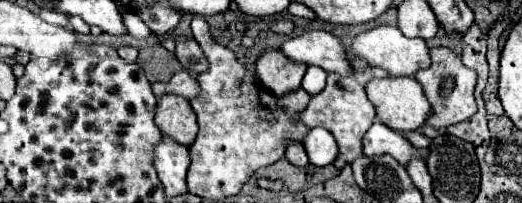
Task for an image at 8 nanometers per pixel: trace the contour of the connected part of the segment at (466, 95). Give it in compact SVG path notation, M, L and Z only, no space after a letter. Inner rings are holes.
M431 47L429 53L431 53L431 67L421 69L415 75L415 79L421 83L421 87L425 91L425 97L429 99L429 103L433 107L433 115L427 121L435 127L449 127L449 125L469 119L477 111L477 105L473 99L477 73L473 69L465 67L461 57L447 47Z

